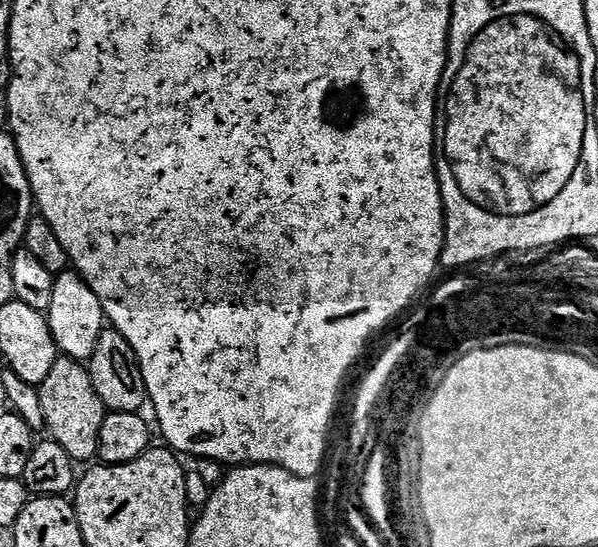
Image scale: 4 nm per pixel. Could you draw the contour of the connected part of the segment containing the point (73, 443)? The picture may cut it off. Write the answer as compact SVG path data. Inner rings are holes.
M66 355L60 356L45 381L38 385L37 393L37 405L47 405L45 417L51 417L51 423L45 427L46 432L49 434L55 429L53 433L59 433L59 438L54 441L68 452L75 463L94 458L99 452L99 432L105 406L93 387L88 366Z

